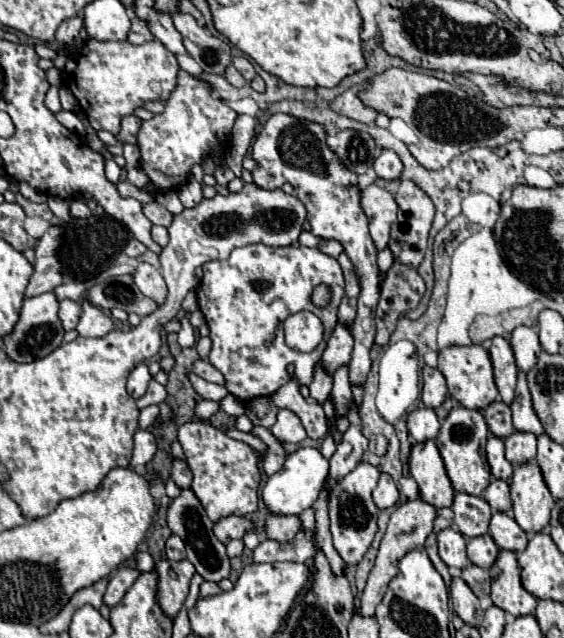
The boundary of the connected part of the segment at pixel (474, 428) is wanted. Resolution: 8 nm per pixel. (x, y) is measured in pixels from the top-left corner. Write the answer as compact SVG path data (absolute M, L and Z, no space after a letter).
M456 406L450 410L446 420L442 422L436 444L444 458L448 478L456 492L480 496L482 490L490 484L492 474L486 462L486 438L488 438L488 424L484 416L480 414L480 410L468 410L464 406Z

